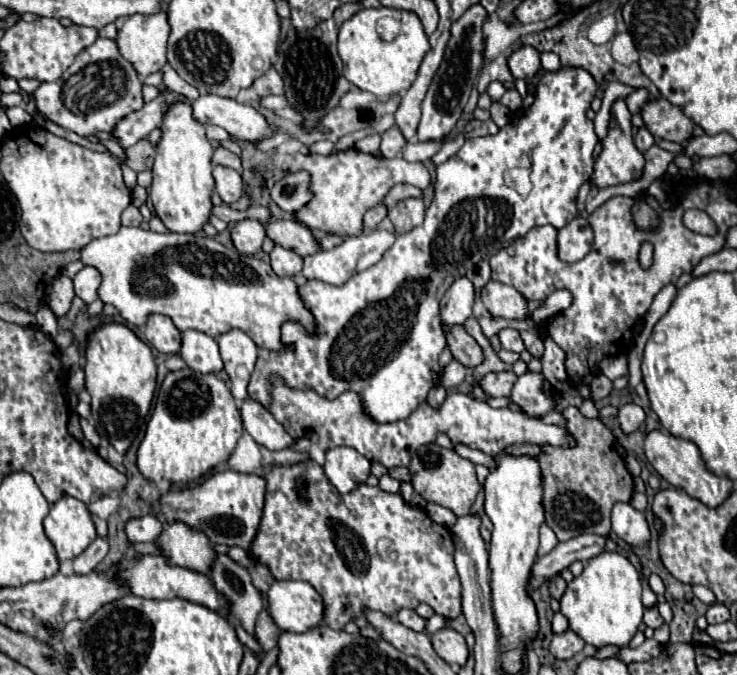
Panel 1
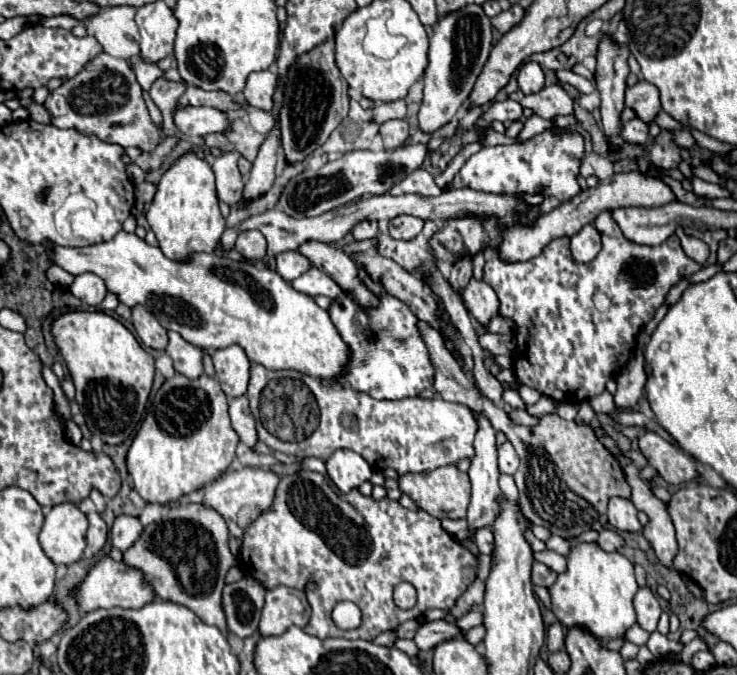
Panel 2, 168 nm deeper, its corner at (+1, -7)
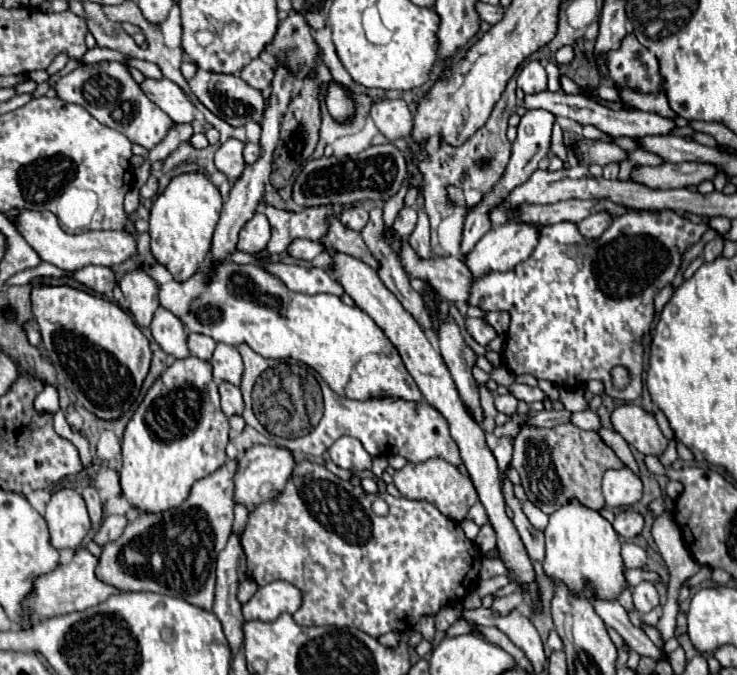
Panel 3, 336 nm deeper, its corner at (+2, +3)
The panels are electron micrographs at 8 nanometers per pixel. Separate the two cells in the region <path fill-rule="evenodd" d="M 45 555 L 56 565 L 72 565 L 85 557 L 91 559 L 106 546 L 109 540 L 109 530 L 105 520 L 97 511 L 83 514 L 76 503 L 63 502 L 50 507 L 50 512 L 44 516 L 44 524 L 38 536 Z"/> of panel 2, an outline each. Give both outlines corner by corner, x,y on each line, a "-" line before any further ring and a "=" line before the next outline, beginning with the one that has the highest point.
63,502
50,507
38,539
50,560
69,566
84,557
87,530
87,515
76,503
=
91,511
87,514
88,530
86,533
86,547
84,557
91,559
106,546
109,540
109,530
105,520
97,511

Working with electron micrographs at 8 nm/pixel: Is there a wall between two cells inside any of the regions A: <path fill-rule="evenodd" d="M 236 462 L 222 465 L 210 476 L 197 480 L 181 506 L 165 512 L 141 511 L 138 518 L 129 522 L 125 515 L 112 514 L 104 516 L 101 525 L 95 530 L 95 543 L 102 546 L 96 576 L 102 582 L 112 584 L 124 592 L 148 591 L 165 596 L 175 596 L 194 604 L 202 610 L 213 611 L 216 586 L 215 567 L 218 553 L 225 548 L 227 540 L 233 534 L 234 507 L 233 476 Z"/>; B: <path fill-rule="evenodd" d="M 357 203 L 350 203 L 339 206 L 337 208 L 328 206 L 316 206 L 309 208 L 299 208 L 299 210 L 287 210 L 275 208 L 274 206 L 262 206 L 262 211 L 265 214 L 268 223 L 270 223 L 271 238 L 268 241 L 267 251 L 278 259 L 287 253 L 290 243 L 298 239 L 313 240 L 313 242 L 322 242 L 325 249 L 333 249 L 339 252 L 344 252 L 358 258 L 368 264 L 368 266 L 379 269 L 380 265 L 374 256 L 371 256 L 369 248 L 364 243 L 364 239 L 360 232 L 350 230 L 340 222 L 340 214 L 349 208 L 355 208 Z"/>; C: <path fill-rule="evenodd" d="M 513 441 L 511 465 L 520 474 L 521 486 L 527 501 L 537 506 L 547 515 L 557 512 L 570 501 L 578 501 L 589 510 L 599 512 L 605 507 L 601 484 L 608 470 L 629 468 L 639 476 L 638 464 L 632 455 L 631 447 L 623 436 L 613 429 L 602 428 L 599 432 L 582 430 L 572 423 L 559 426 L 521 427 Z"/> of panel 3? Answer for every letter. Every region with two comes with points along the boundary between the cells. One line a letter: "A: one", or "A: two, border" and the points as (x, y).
A: two, border (129, 522), (118, 537), (102, 547)
B: two, border (338, 217), (332, 216), (327, 221), (329, 227), (322, 242)
C: two, border (596, 433), (611, 449), (625, 466)

